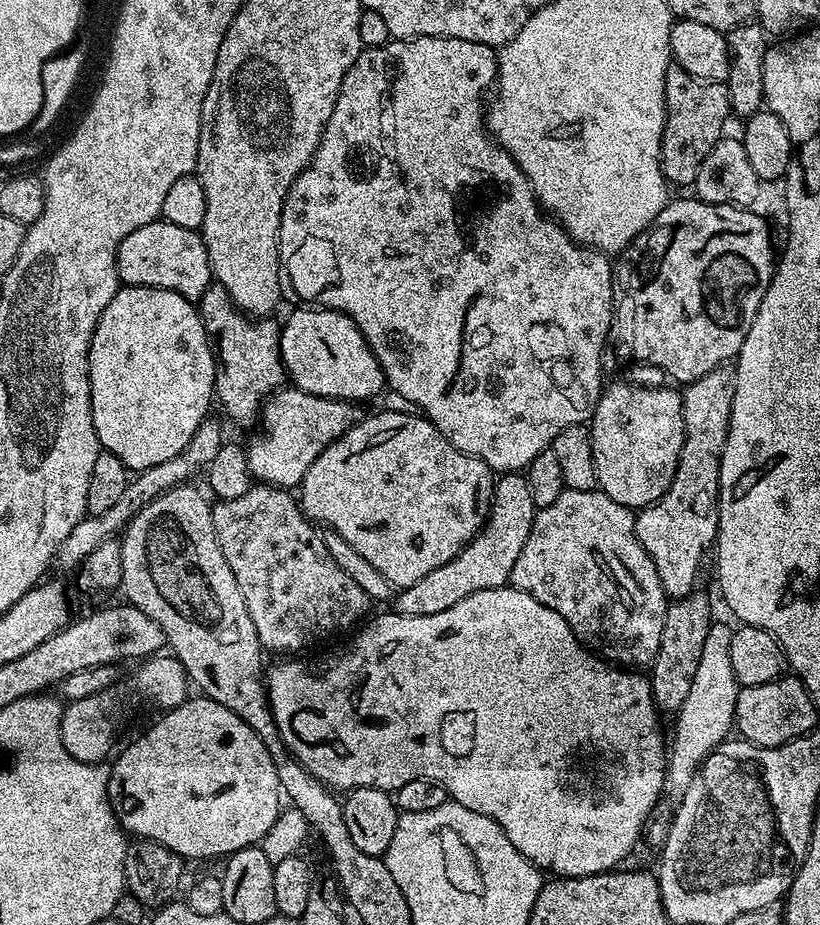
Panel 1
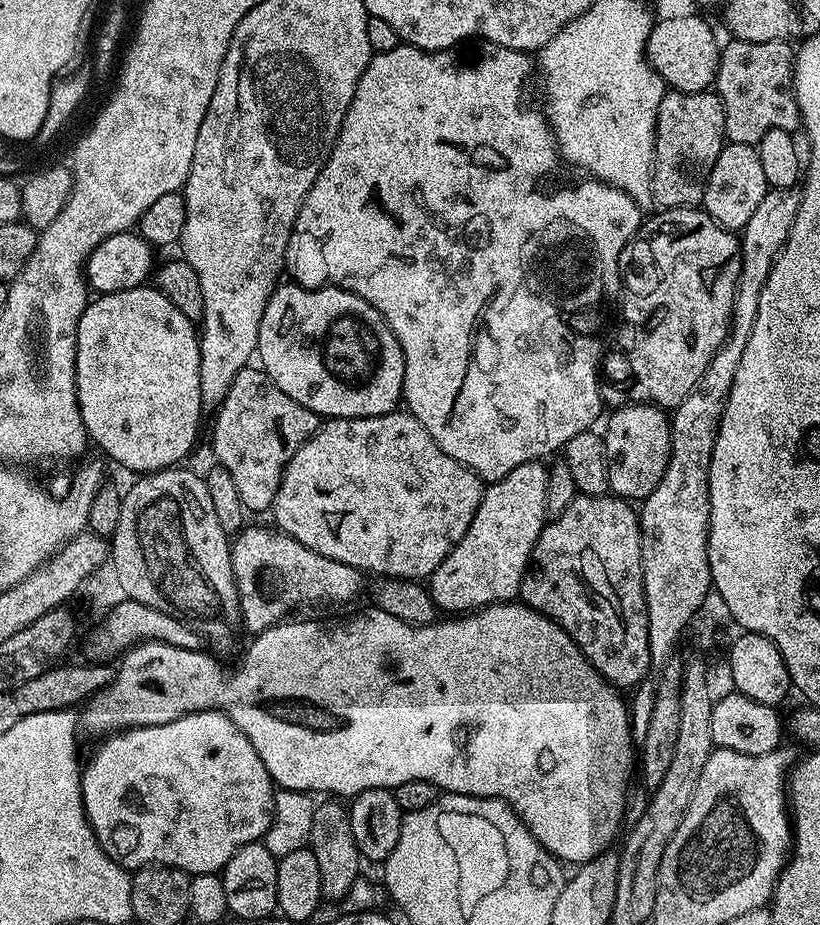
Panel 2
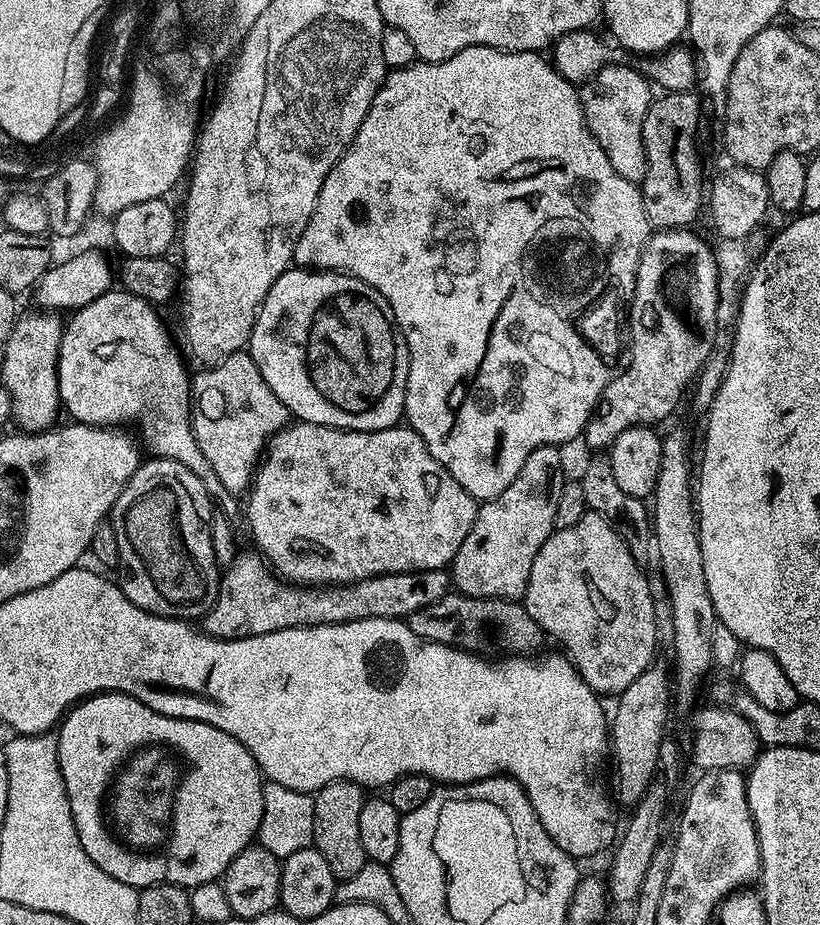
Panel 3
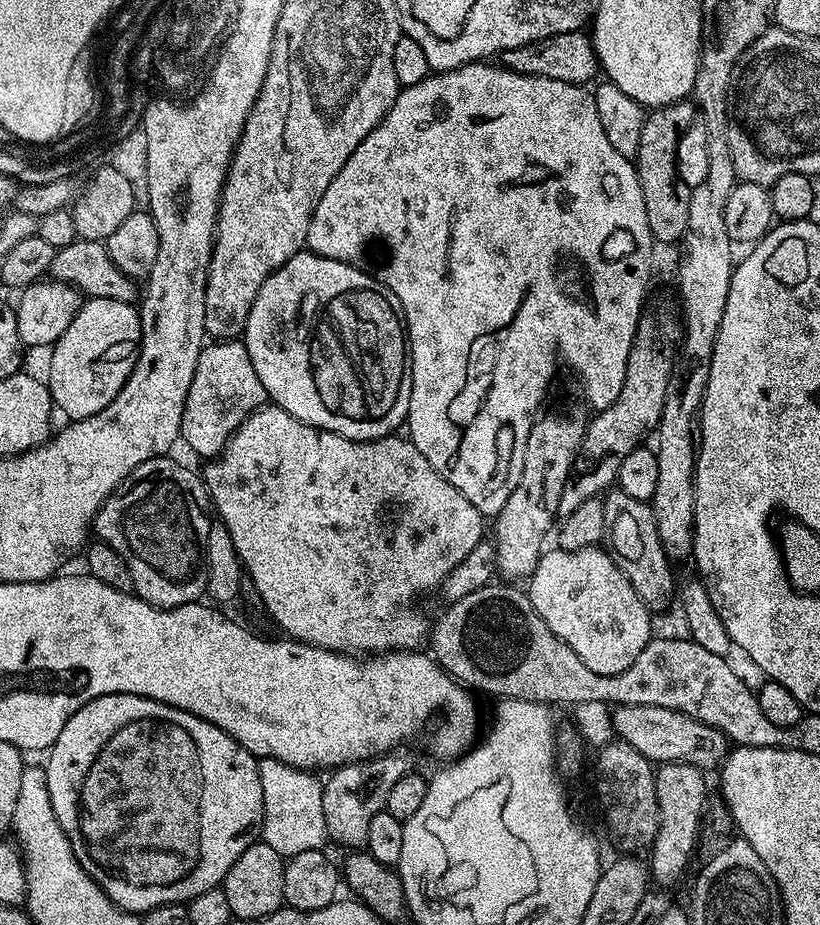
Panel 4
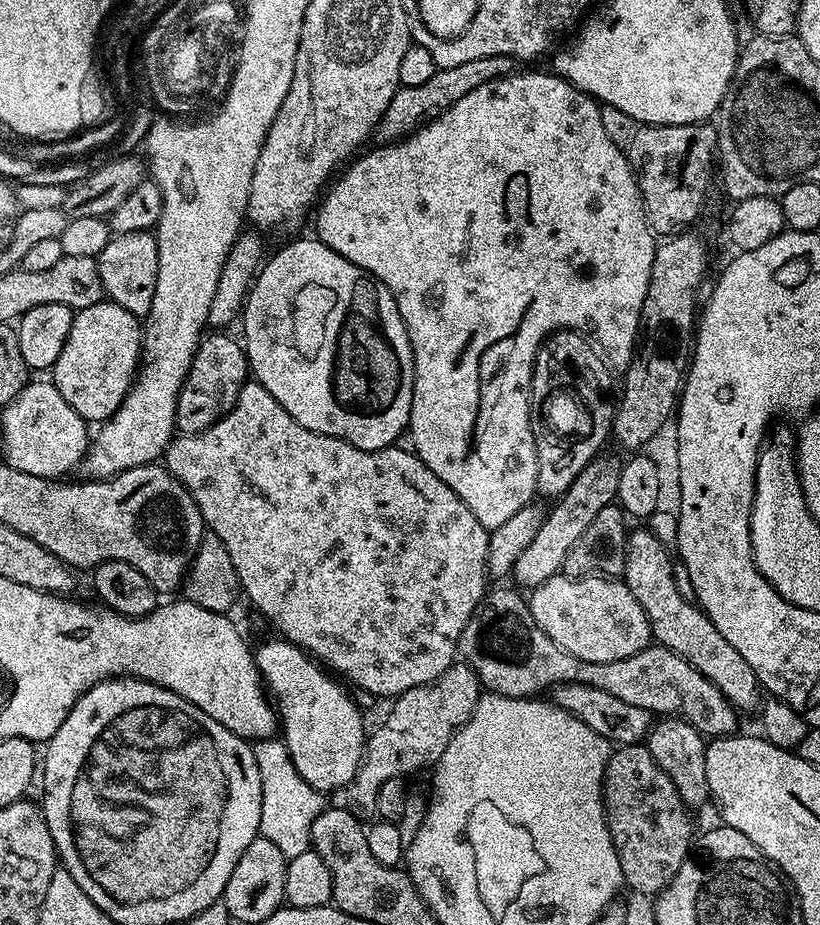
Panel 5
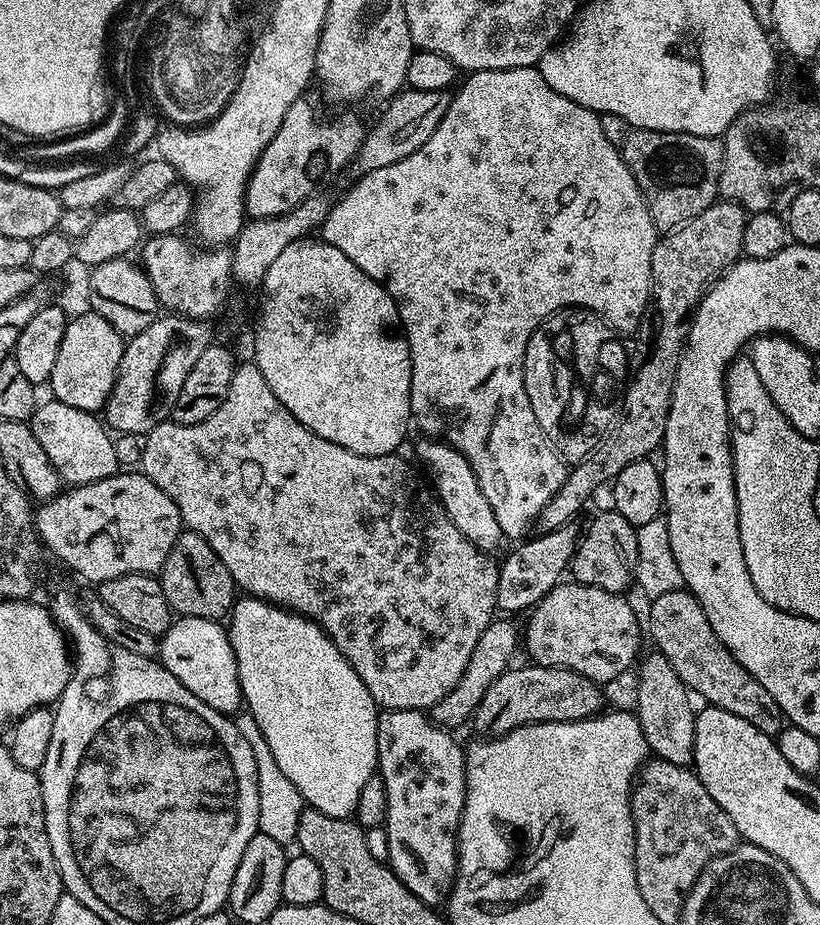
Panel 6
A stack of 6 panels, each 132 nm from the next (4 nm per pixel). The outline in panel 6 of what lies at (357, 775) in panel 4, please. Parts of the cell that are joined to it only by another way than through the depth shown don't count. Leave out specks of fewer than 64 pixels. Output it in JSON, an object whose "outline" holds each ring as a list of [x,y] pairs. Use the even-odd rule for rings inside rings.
{"outline":[[[496,618],[490,626],[486,626],[482,638],[478,638],[478,646],[474,646],[474,654],[470,654],[470,662],[462,678],[458,678],[458,686],[454,686],[454,690],[450,690],[450,694],[442,698],[442,702],[431,709],[431,719],[439,727],[456,730],[459,724],[464,724],[467,720],[469,723],[475,717],[482,698],[486,698],[486,690],[490,690],[493,682],[503,672],[508,671],[513,663],[512,655],[516,652],[516,643],[519,645],[522,640],[521,629],[519,627],[516,629],[516,624],[512,620],[515,619]]]}

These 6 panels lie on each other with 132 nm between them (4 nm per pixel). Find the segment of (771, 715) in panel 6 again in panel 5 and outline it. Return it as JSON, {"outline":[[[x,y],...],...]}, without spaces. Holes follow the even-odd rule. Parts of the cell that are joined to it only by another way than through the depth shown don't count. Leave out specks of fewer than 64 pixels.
{"outline":[[[633,527],[629,531],[622,579],[630,594],[638,598],[638,606],[646,610],[653,641],[659,647],[674,650],[674,654],[686,658],[698,674],[706,674],[706,678],[710,678],[710,682],[714,682],[714,686],[718,686],[718,690],[722,690],[724,697],[741,713],[750,711],[752,707],[755,709],[762,696],[754,670],[750,670],[750,662],[746,662],[746,658],[742,658],[742,654],[738,654],[722,634],[718,634],[714,622],[710,622],[699,604],[679,593],[674,560],[668,554],[669,549],[647,527]]]}

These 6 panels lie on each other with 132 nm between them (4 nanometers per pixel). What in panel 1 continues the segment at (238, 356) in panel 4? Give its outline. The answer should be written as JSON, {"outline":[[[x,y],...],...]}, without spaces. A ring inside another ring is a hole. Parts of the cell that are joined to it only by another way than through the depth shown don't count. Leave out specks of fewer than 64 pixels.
{"outline":[[[295,386],[277,388],[262,405],[258,417],[260,433],[246,444],[253,481],[271,484],[273,488],[299,489],[306,470],[314,466],[314,458],[361,420],[360,408],[359,403],[351,400],[322,398],[318,394],[306,394]]]}

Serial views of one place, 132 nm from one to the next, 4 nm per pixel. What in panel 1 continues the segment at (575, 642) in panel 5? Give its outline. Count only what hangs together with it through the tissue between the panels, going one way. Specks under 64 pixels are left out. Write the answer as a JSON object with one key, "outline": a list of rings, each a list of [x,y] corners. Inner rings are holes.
{"outline":[[[565,488],[550,506],[539,509],[530,526],[530,538],[526,538],[526,546],[514,562],[510,584],[562,614],[581,644],[597,656],[632,670],[647,669],[656,661],[670,598],[658,582],[658,570],[654,570],[650,554],[638,542],[636,512],[614,502],[606,493]]]}

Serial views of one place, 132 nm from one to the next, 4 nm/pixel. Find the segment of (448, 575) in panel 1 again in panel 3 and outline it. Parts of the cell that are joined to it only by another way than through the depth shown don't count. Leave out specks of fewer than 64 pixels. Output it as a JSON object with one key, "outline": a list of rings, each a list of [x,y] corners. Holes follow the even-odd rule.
{"outline":[[[542,446],[522,462],[522,470],[492,500],[483,501],[476,509],[474,526],[470,526],[470,534],[458,546],[458,554],[450,565],[450,584],[461,596],[474,598],[498,598],[499,600],[519,601],[530,582],[530,566],[534,566],[534,558],[538,558],[538,550],[542,550],[542,542],[550,538],[554,531],[554,513],[558,511],[558,494],[562,494],[562,486],[566,482],[564,476],[564,460],[560,457],[561,449],[556,446]]]}

